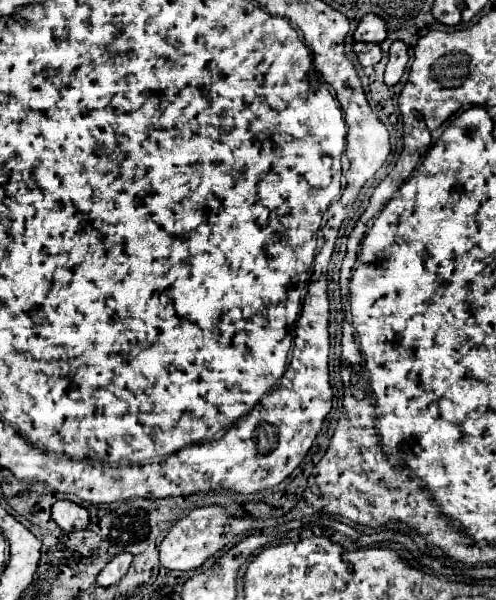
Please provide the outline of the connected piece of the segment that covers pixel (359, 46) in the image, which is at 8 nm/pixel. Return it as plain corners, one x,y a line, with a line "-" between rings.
357,42
353,46
353,52
357,54
361,66
375,66
379,60
381,60
381,48
379,44
363,44
363,42

